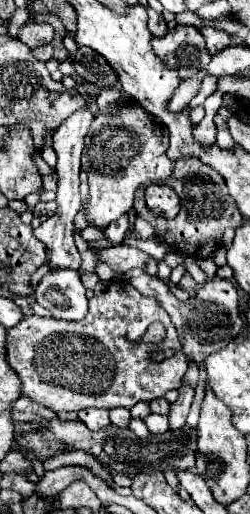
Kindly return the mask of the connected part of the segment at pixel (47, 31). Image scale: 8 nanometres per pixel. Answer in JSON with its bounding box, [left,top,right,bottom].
[19,22,53,48]

